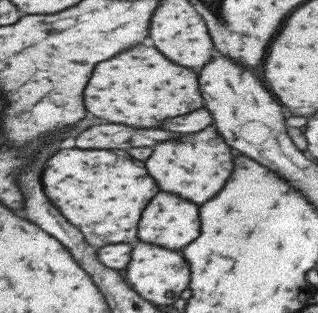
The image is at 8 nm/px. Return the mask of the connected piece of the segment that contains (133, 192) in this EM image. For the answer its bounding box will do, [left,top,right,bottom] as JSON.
[41,149,157,247]

